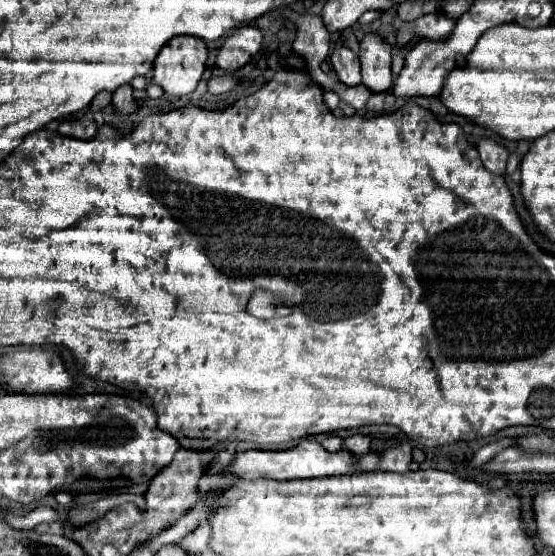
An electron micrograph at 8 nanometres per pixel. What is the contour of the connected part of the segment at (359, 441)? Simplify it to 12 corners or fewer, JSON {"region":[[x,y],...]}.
{"region":[[370,436],[344,440],[348,452],[362,456],[370,450]]}

